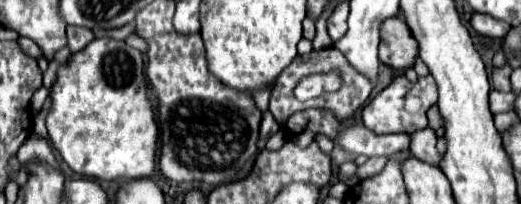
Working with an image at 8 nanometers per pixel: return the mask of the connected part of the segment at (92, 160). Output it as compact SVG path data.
M111 37L93 39L85 49L73 53L69 65L59 69L57 81L51 89L51 97L53 107L47 115L47 131L51 135L53 147L61 153L63 161L75 173L97 179L137 179L155 173L159 125L149 99L145 59L139 49L133 49L125 41L117 41Z

